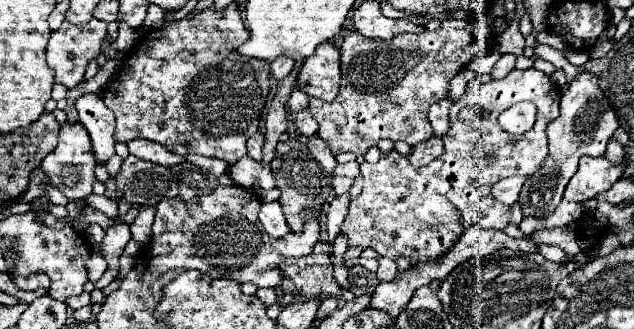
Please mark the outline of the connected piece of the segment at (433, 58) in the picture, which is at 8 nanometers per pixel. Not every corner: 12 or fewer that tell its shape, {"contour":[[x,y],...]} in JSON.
{"contour":[[472,23],[344,37],[342,85],[310,99],[334,155],[430,139],[472,59]]}

